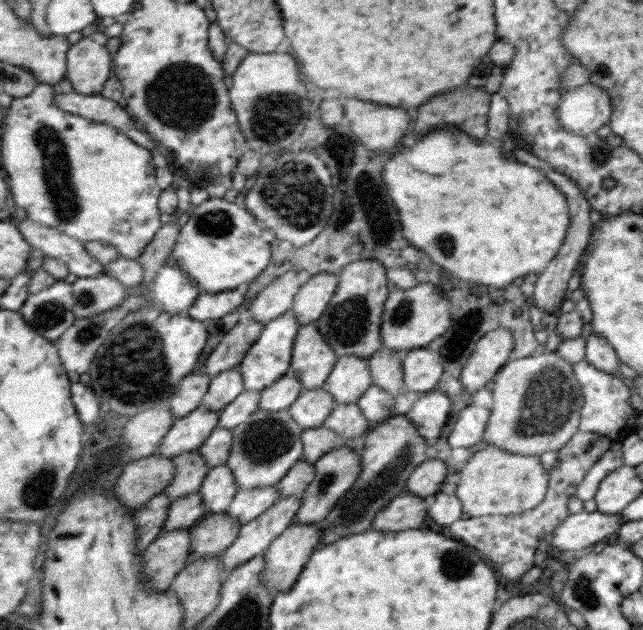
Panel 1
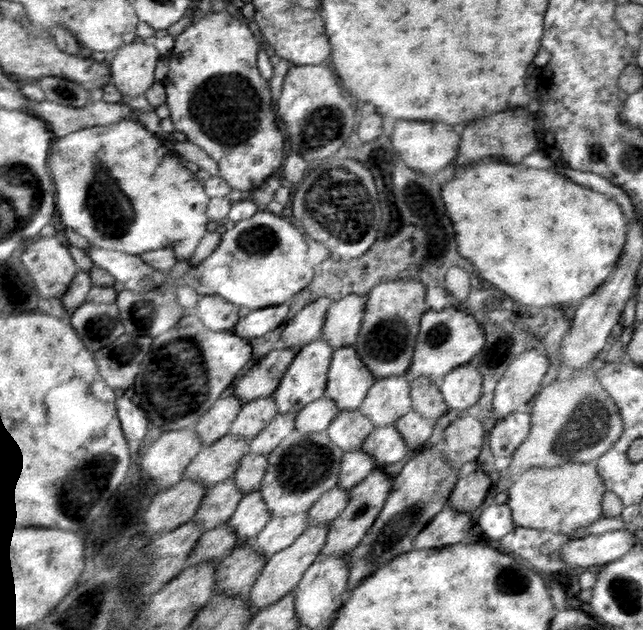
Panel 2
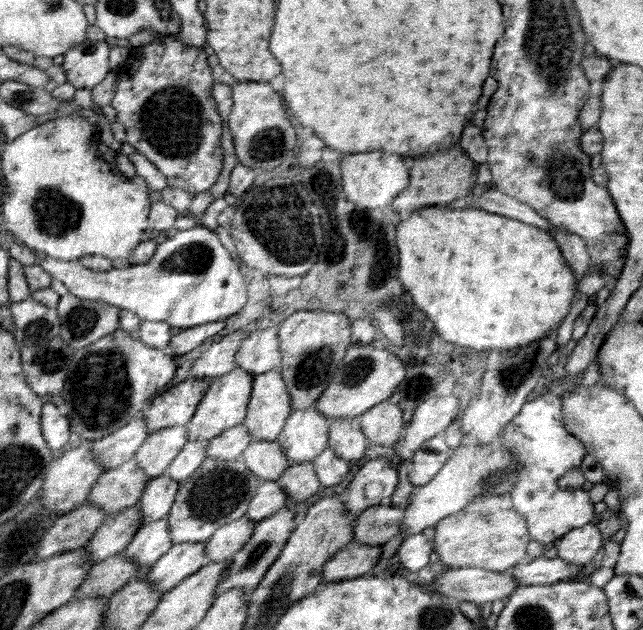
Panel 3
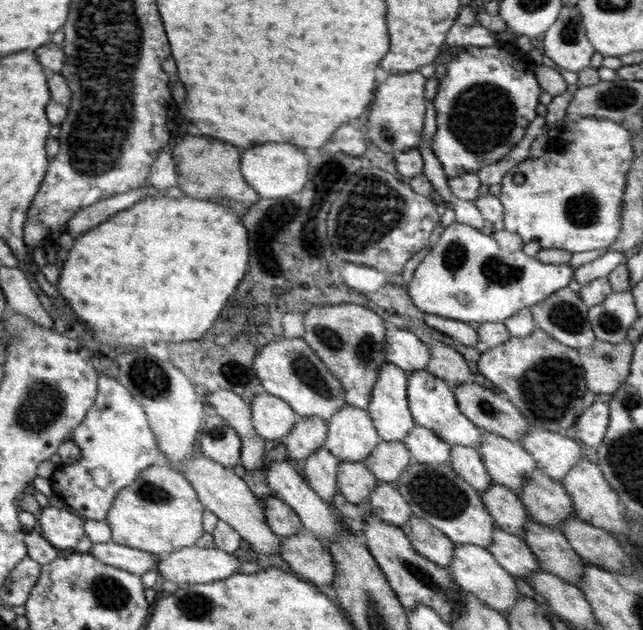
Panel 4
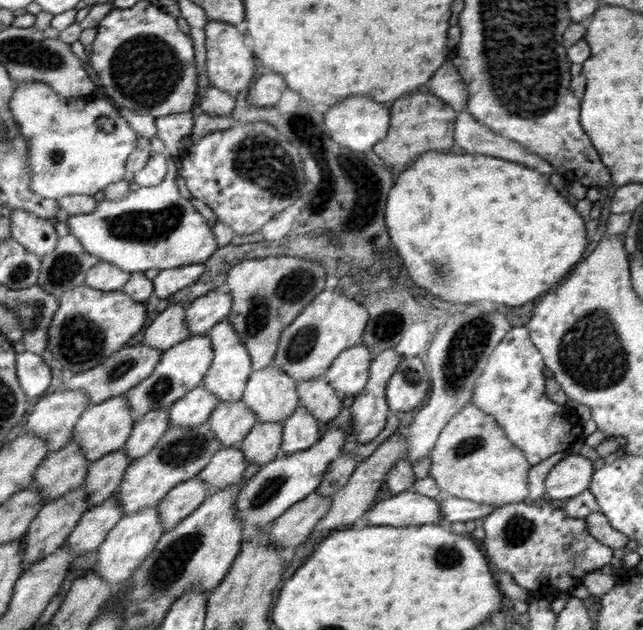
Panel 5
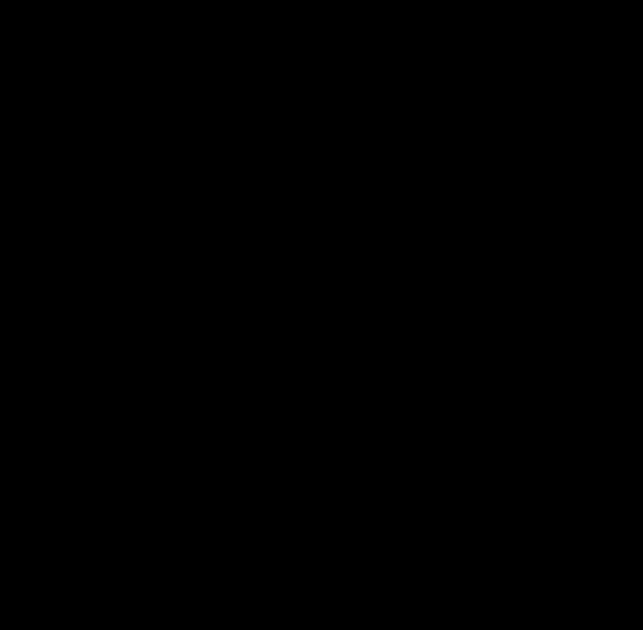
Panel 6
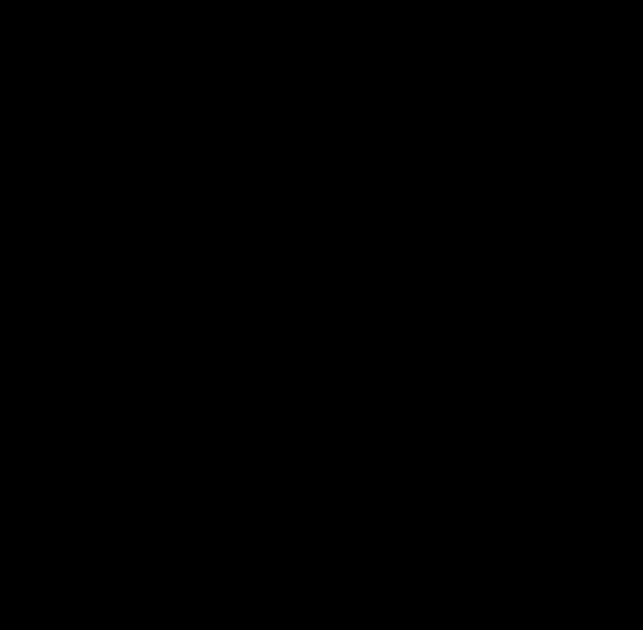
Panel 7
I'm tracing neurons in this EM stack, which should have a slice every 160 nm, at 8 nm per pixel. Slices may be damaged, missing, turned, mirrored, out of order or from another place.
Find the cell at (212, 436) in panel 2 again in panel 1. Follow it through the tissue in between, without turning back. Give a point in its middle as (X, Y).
(193, 389)

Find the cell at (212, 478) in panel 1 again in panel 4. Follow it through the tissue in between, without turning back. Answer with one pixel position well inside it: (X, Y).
(512, 554)

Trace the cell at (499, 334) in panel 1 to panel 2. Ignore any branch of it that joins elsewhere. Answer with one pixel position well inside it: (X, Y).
(521, 382)

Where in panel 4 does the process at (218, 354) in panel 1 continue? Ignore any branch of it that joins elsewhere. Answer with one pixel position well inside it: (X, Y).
(488, 411)

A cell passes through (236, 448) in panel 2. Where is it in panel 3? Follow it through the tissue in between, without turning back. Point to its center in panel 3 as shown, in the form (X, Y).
(118, 490)

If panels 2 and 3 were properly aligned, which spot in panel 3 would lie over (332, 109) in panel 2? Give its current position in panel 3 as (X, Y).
(281, 130)

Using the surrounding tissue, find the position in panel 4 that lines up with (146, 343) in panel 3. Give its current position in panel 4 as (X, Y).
(501, 337)

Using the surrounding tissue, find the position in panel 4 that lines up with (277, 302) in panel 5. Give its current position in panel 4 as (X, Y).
(353, 353)

